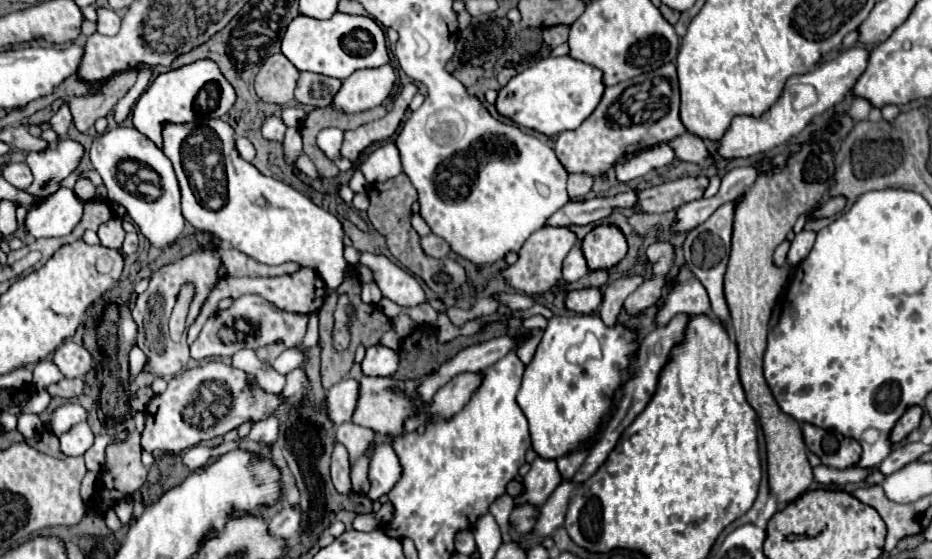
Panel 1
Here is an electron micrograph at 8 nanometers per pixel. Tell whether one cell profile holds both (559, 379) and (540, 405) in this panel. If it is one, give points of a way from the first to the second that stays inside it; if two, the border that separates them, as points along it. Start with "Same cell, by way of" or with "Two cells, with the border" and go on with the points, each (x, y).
Same cell, by way of (547, 392)

